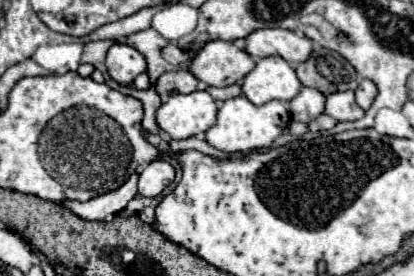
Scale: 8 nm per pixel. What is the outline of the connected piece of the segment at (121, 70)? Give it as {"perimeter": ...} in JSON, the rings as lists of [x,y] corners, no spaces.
{"perimeter":[[[116,43],[108,49],[106,69],[114,81],[130,85],[140,73],[146,71],[146,59],[134,47]]]}

